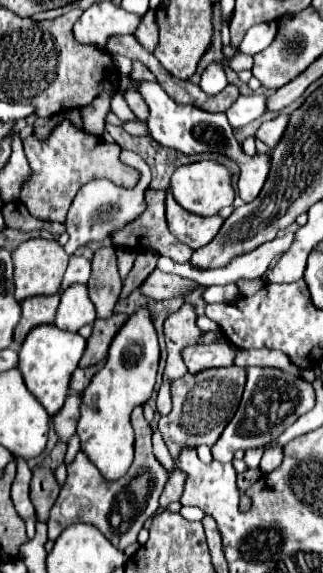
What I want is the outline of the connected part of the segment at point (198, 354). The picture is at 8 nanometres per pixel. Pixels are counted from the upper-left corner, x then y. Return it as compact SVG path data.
M225 337L211 345L195 345L187 347L183 357L185 365L191 373L199 373L201 369L211 369L211 367L227 367L235 363L235 345L231 345Z

